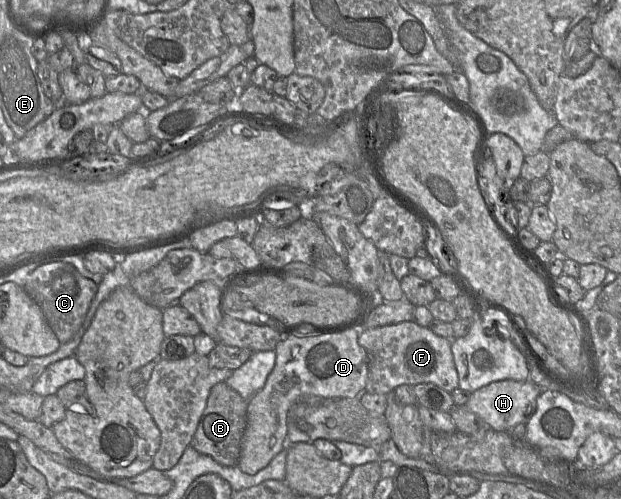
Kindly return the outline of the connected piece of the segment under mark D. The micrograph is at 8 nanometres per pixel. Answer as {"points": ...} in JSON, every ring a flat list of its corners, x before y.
{"points":[[348,329,309,338,289,336,278,342,274,368,264,387,248,401,247,425,237,463,243,473,256,474,283,449,288,412,296,403,320,405,324,398,355,398,365,392,368,356,358,343,359,330]]}

